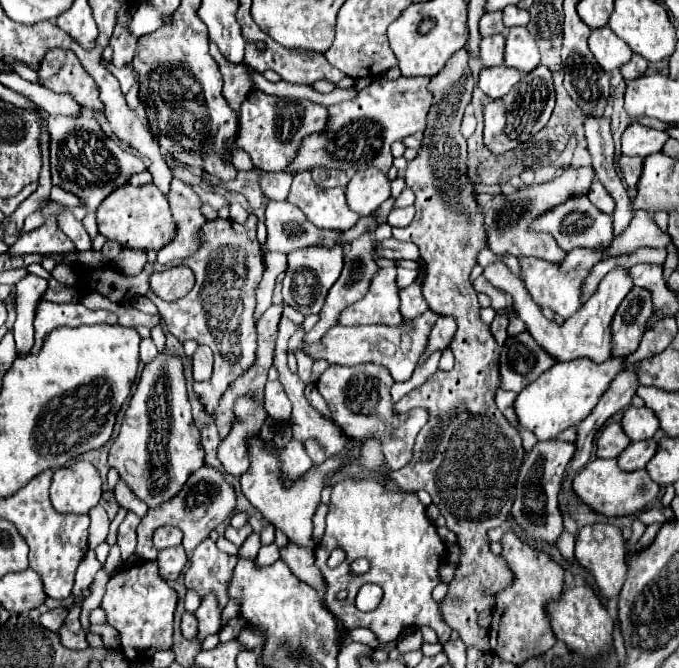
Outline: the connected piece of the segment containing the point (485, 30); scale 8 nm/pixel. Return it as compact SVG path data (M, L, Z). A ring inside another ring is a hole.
M491 11L491 13L485 13L479 21L479 33L485 37L485 35L495 35L495 33L501 33L505 31L505 25L501 21L501 11Z

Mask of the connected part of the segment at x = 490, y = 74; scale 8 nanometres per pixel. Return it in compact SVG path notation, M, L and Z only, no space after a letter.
M507 65L497 67L485 67L479 75L479 89L489 95L491 99L499 99L511 91L511 87L521 79L521 73L517 69L511 69Z

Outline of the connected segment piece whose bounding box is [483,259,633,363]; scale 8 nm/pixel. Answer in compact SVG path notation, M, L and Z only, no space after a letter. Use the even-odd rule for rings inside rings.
M497 259L493 265L489 265L483 275L487 277L487 281L503 291L507 291L513 301L517 303L517 315L527 323L527 329L531 333L531 337L545 349L545 353L549 353L553 359L557 361L571 361L571 359L579 359L579 357L587 357L595 363L603 363L605 359L611 357L609 353L609 323L619 307L619 303L623 301L623 297L631 291L633 283L629 279L627 269L613 269L611 273L607 273L607 277L599 283L597 291L593 293L593 297L585 303L585 307L581 311L577 311L577 315L569 317L563 325L557 325L555 321L547 321L543 317L543 313L539 311L539 307L529 299L521 279L517 279L517 275L513 275L509 271L509 267Z

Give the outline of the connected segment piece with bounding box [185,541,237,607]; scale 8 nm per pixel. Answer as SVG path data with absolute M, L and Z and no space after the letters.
M201 541L191 555L191 565L185 573L185 587L195 589L201 597L209 591L217 593L221 607L227 605L227 581L233 573L237 557L221 553L213 541Z

